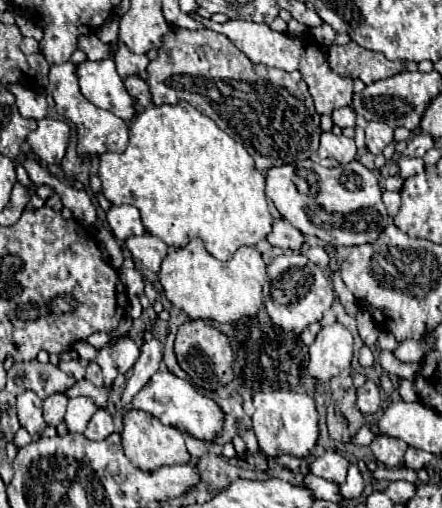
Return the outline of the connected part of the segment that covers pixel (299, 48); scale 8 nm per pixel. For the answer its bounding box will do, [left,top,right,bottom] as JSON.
[202,19,354,115]

